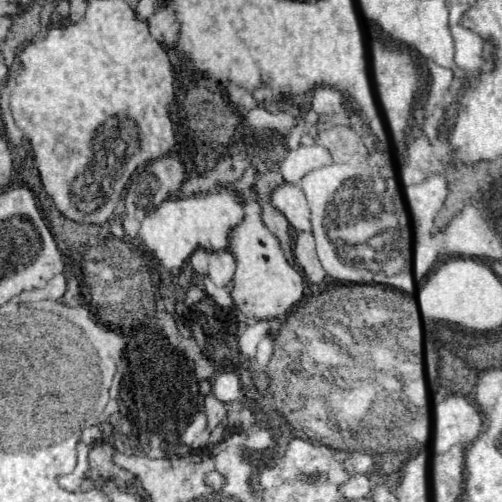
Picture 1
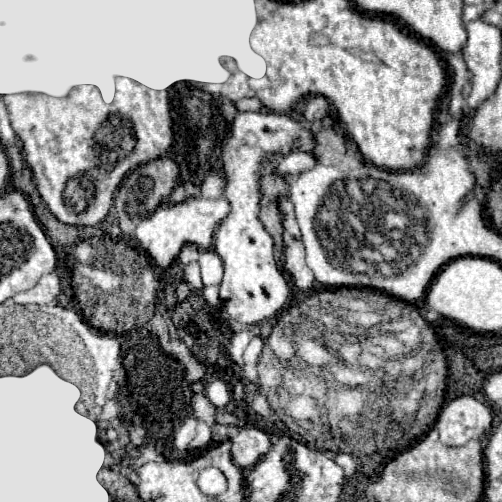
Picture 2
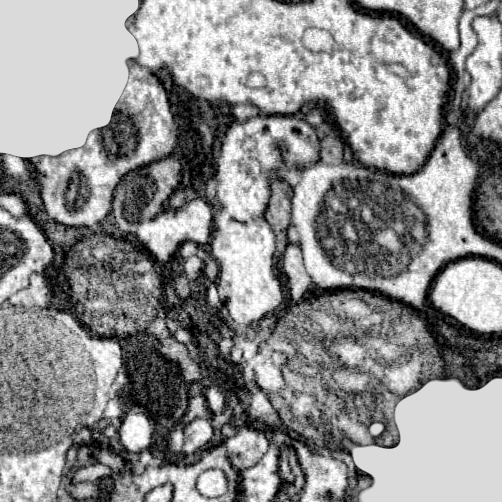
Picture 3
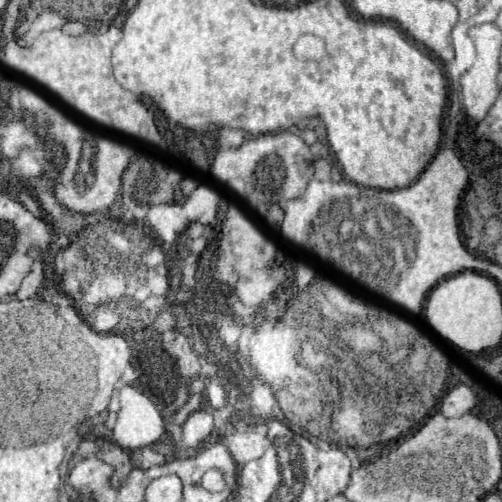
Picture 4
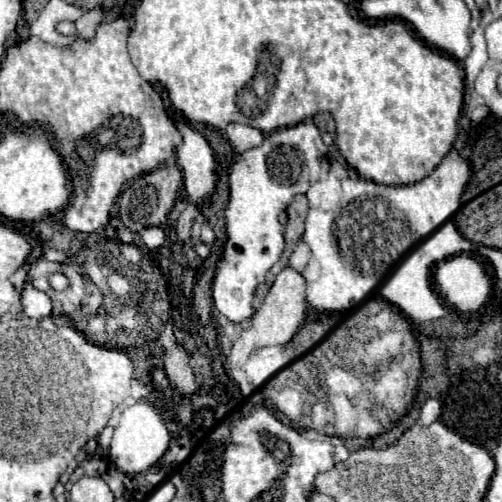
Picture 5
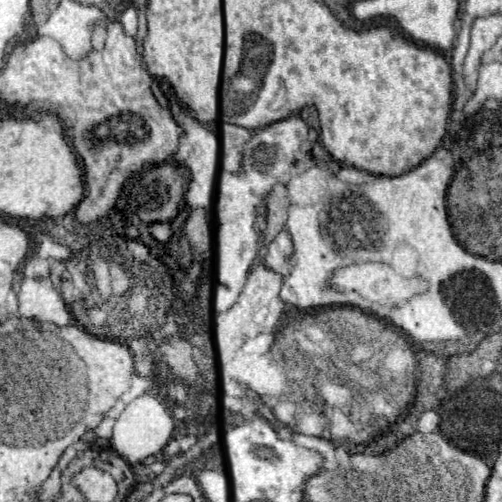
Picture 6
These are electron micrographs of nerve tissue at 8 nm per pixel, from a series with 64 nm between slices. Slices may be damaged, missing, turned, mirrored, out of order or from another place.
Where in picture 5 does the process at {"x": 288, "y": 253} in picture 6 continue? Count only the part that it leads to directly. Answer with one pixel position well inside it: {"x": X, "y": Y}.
{"x": 301, "y": 256}

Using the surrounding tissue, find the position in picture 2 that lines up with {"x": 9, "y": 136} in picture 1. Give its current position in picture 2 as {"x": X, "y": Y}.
{"x": 3, "y": 137}

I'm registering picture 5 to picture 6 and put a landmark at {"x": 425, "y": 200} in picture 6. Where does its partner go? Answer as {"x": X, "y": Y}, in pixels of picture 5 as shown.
{"x": 438, "y": 208}

